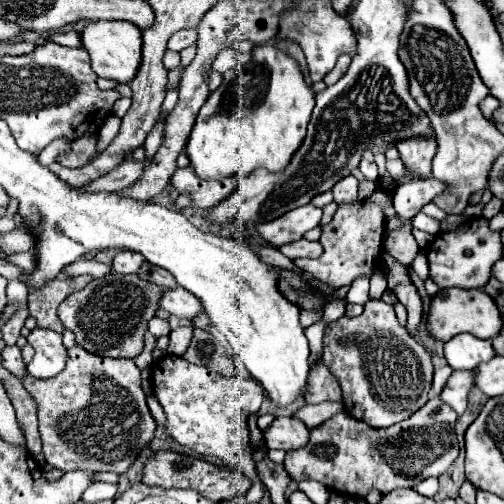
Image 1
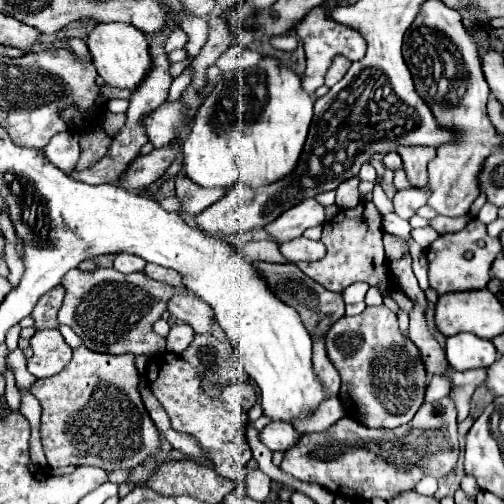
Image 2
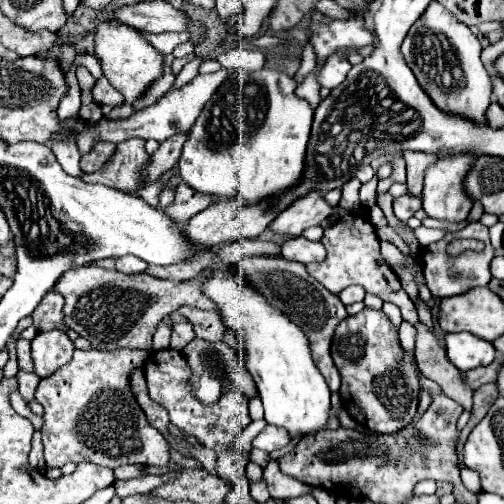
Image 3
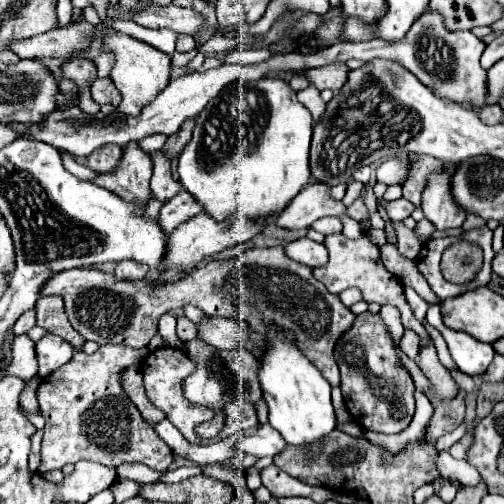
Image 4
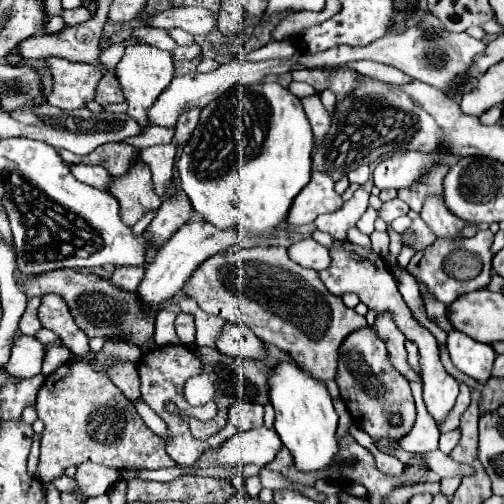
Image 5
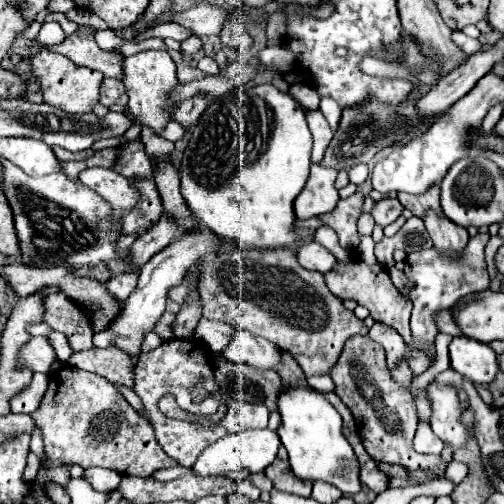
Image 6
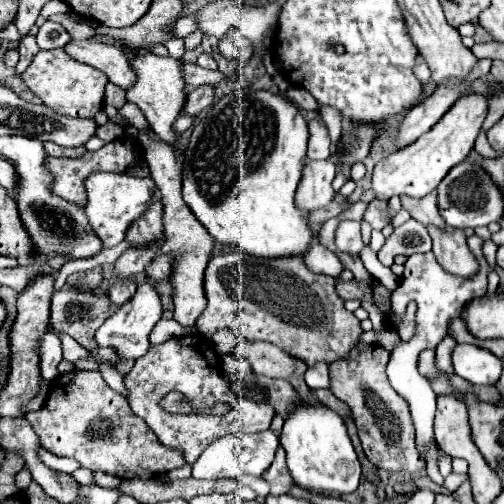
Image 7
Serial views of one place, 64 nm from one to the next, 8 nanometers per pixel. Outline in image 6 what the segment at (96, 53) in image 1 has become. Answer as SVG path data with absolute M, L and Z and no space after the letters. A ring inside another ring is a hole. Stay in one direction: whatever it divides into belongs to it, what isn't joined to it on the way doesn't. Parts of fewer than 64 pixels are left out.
M148 50L148 52L140 52L134 54L130 58L124 58L124 86L126 86L126 94L128 94L128 108L134 114L136 123L132 125L125 133L129 141L134 141L140 136L142 126L150 126L154 132L162 132L166 128L166 124L170 122L172 114L168 112L170 108L170 92L176 88L178 78L176 78L176 64L170 58L168 52L158 52L158 50Z

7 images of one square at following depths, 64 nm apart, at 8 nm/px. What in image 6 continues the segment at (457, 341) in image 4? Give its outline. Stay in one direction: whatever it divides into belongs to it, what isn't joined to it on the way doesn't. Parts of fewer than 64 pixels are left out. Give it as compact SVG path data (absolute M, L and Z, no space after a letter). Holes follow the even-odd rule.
M454 338L450 342L450 364L474 386L490 384L500 372L492 348L472 338Z

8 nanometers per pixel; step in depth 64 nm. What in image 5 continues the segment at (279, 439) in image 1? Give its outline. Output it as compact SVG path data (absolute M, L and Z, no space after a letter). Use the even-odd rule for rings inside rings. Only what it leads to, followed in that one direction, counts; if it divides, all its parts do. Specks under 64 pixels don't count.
M262 426L240 432L224 440L212 452L204 452L198 458L196 466L206 470L206 468L224 468L234 464L256 464L262 468L274 460L280 448L282 448L280 436L276 436L274 430Z

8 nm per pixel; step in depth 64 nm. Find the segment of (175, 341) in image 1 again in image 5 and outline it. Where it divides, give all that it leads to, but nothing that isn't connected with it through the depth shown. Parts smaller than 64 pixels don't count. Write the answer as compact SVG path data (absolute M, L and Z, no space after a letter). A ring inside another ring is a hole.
M178 314L176 316L176 334L182 344L194 344L194 316L192 314Z

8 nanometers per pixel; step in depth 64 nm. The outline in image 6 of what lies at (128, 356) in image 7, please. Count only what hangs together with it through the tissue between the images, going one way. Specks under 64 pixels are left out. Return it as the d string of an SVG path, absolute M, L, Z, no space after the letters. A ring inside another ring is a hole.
M200 228L198 232L192 234L182 234L178 240L174 240L172 244L168 244L162 252L158 252L156 256L152 256L142 268L140 268L140 276L138 276L138 286L132 292L132 296L128 300L122 302L118 316L108 324L106 330L100 330L94 334L94 346L116 346L122 352L126 352L128 356L140 356L142 354L142 342L144 336L148 332L154 330L154 326L158 324L160 316L164 314L164 306L166 306L166 294L170 286L182 284L186 272L200 260L204 260L210 252L216 250L216 236L212 236L212 232L206 232L206 228Z

